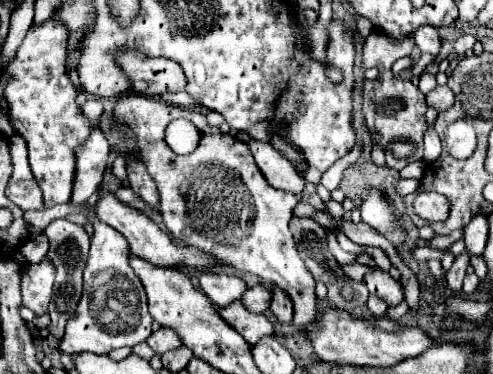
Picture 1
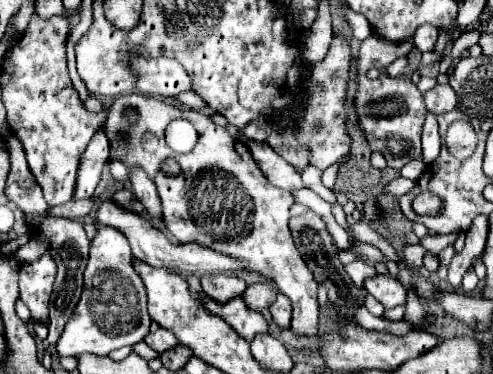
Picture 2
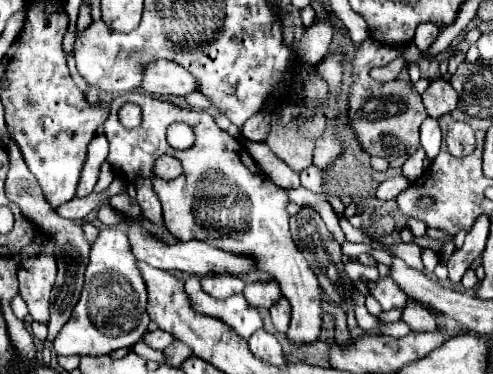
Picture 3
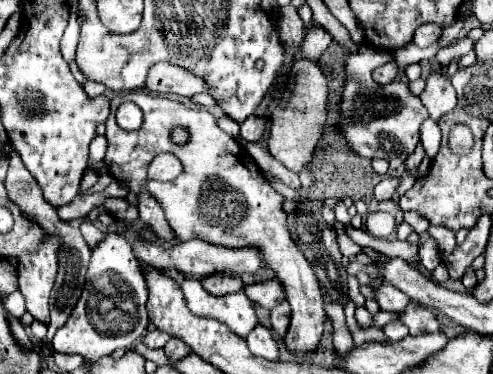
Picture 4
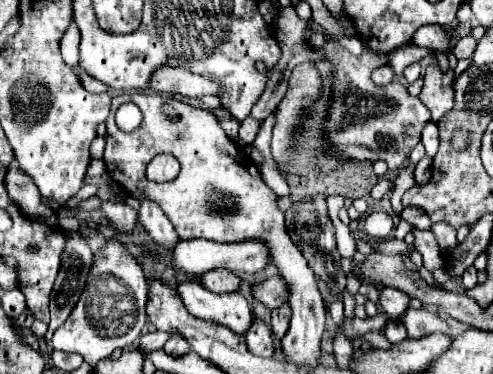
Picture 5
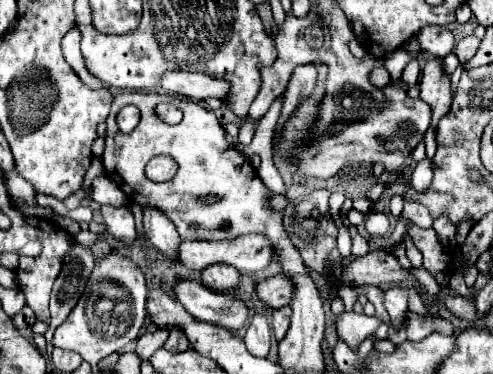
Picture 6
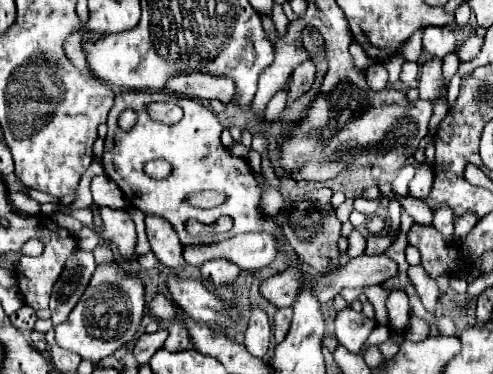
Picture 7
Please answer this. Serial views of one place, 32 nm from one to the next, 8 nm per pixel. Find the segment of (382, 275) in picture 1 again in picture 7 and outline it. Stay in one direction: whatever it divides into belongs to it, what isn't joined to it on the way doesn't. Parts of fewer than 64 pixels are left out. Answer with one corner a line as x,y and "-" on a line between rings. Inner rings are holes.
392,290
386,298
386,310
390,316
390,328
396,332
404,332
408,328
410,320
410,306
408,306
408,296
404,290

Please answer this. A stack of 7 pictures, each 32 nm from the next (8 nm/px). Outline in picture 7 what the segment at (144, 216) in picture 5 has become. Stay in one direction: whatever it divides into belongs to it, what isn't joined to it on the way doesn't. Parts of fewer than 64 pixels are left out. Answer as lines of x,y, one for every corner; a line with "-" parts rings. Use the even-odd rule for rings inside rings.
146,216
144,224
148,242
158,260
164,262
168,268
182,268
184,266
182,244
172,224
168,224
168,220
164,220
162,216

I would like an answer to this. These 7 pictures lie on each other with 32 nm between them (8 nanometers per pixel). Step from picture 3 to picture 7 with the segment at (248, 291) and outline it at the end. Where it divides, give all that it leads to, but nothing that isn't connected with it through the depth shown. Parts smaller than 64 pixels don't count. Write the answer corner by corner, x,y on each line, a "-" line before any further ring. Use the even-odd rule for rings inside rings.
290,268
290,270
284,270
284,272
280,272
280,274
264,280
260,284
260,294
270,304
274,304
276,308
292,306
292,302
298,296
298,288
300,288
298,282
302,282
302,272

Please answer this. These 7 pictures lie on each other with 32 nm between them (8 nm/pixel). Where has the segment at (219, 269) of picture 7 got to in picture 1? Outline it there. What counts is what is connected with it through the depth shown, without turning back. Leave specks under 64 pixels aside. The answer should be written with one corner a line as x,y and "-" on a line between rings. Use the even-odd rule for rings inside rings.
202,272
198,279
202,292
206,292
218,308
226,308
226,304
240,300
246,292
246,282
238,276

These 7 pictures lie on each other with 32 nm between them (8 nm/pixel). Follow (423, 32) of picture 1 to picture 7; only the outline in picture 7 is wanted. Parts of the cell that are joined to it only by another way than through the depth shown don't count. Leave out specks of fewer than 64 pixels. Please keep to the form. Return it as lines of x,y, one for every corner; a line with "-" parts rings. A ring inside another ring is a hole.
426,26
424,34
422,34
422,48
424,48
424,52
428,52
436,58
444,58
446,54
454,52
454,48
456,48
452,30
446,26

